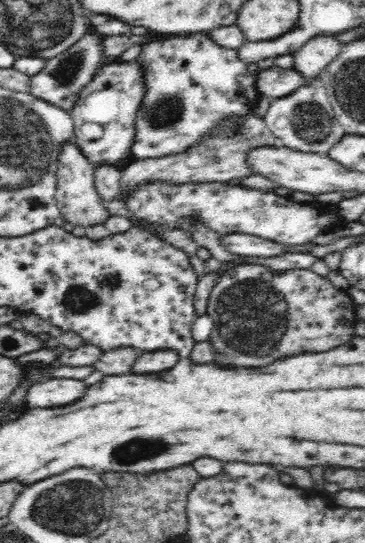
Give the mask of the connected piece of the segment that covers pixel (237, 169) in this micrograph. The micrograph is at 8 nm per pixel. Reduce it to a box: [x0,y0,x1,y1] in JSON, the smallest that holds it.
[121,110,282,195]

